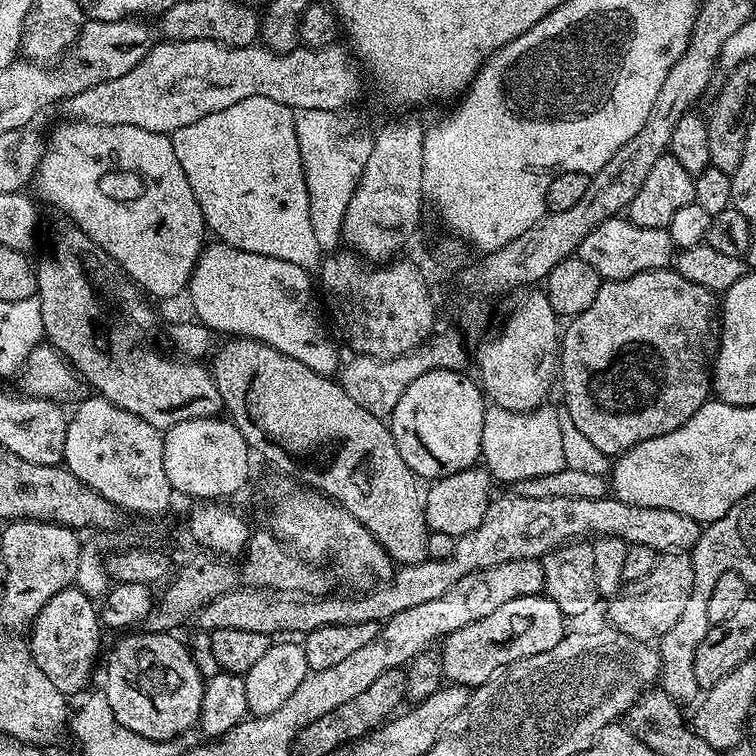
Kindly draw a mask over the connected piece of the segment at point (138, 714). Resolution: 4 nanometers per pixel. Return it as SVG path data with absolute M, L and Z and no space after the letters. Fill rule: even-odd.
M137 631L137 636L124 634L112 648L108 658L108 685L102 688L110 702L110 710L114 710L114 718L126 730L138 734L142 738L159 742L172 742L183 732L195 729L200 723L202 696L204 694L205 677L200 677L200 668L192 661L186 649L180 648L175 635L166 632Z

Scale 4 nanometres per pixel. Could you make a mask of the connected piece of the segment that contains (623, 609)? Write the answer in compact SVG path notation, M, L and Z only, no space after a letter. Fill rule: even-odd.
M661 552L654 562L654 570L650 570L646 578L627 581L620 591L607 601L607 623L617 632L635 640L659 641L660 637L666 634L666 630L670 630L670 626L678 622L693 586L694 566L691 555L687 552Z

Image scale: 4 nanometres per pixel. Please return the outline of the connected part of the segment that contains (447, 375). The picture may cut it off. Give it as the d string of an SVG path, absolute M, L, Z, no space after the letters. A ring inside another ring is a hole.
M435 368L422 378L414 378L410 386L398 398L398 406L394 406L390 417L392 437L398 446L398 454L402 454L402 462L410 466L410 470L418 478L425 476L425 481L441 480L450 474L458 474L462 470L473 467L481 459L483 416L486 409L486 397L477 381L471 375L450 368Z

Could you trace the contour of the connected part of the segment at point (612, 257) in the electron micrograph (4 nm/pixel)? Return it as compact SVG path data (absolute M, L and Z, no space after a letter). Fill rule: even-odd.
M613 218L590 230L590 234L586 234L576 247L575 255L586 262L586 266L594 266L604 280L621 280L669 267L674 260L674 245L667 228L646 230L642 226L634 226L626 218Z

